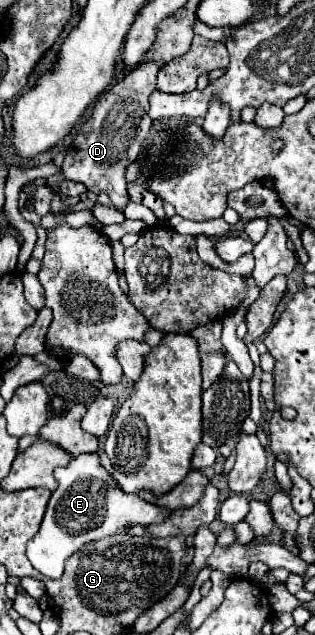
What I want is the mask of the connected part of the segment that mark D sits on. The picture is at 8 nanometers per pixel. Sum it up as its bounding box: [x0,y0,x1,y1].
[64,61,160,207]

